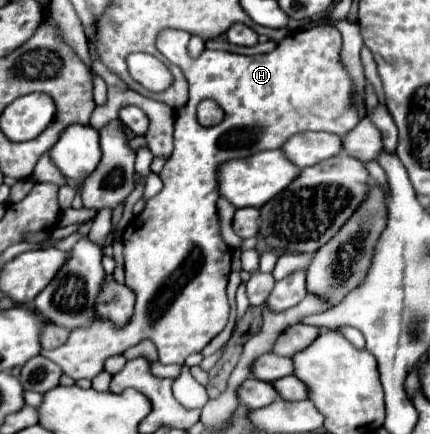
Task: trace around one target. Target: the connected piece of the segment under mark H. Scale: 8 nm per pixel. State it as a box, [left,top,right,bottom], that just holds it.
[42,27,358,379]

